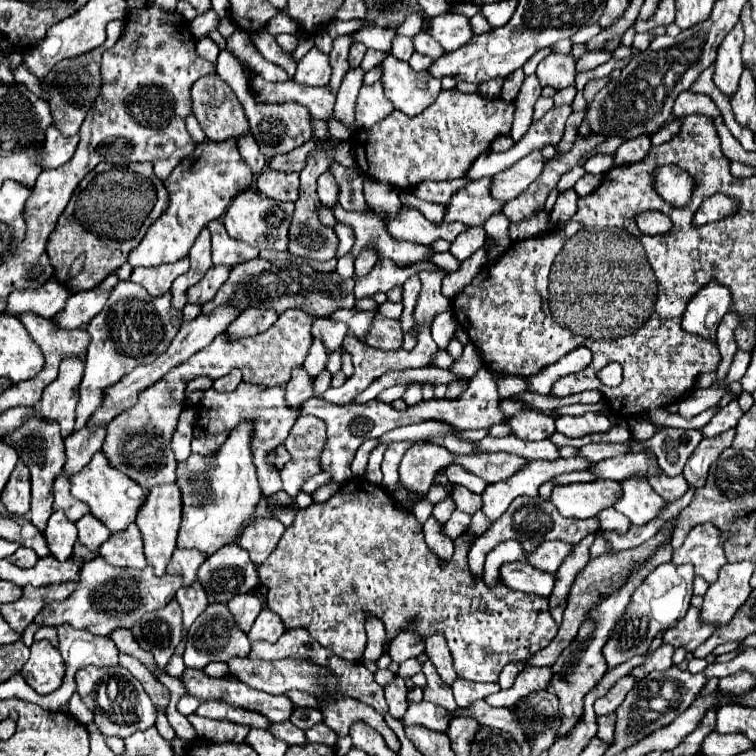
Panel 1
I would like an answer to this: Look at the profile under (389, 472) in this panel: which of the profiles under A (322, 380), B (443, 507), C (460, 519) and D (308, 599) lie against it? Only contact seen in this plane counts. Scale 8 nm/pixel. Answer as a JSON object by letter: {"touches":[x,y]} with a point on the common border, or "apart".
{"A":"apart","B":"apart","C":"apart","D":{"touches":[385,489]}}

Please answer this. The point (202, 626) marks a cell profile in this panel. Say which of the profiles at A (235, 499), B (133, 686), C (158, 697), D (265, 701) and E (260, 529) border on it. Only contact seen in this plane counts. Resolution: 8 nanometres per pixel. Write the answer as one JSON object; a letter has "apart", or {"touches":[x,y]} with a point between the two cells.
{"A":"apart","B":"apart","C":"apart","D":{"touches":[195,668]},"E":"apart"}

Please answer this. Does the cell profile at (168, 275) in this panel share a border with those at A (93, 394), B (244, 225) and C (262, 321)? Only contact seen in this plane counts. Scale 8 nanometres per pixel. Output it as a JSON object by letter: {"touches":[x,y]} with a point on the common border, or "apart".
{"A":{"touches":[146,290]},"B":"apart","C":"apart"}

